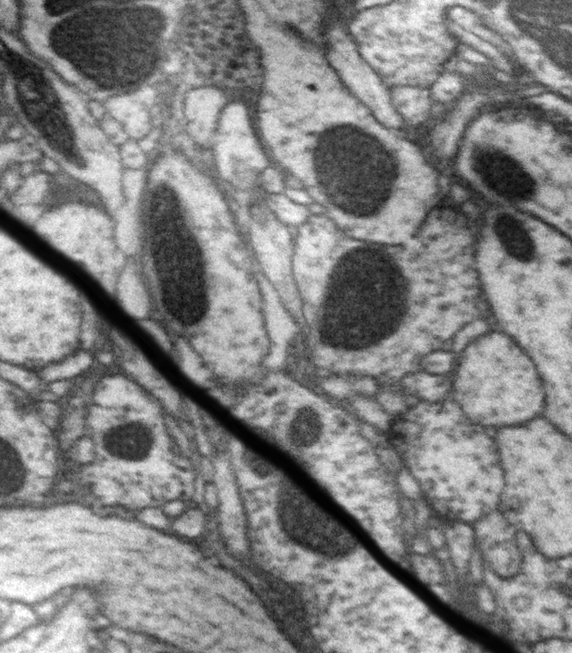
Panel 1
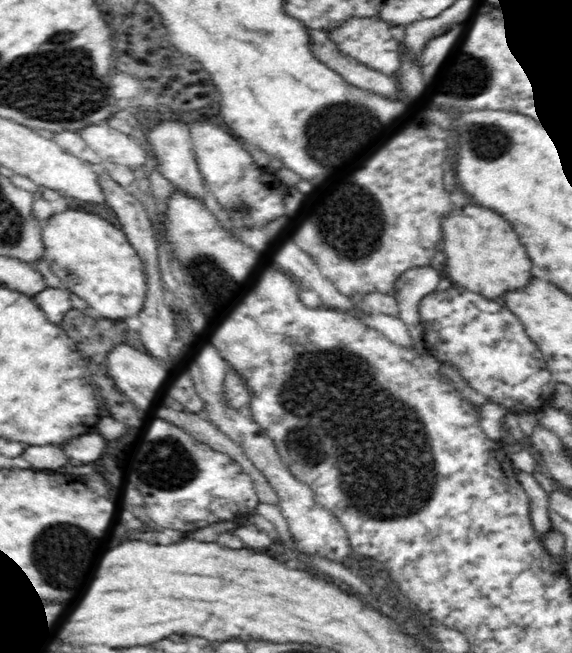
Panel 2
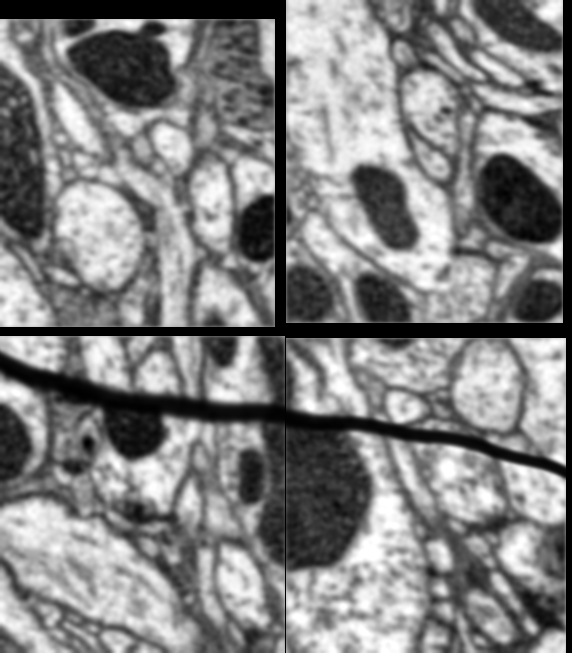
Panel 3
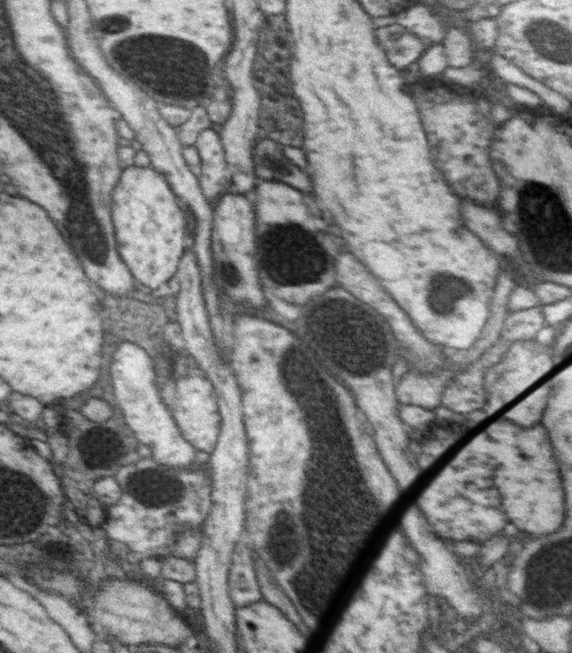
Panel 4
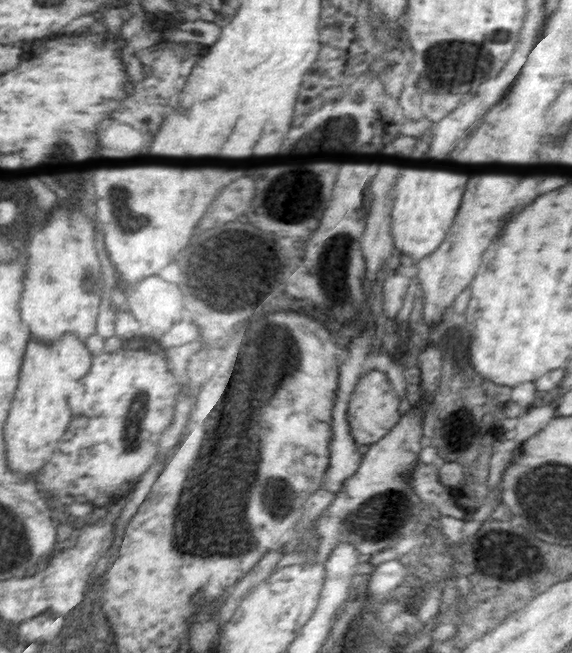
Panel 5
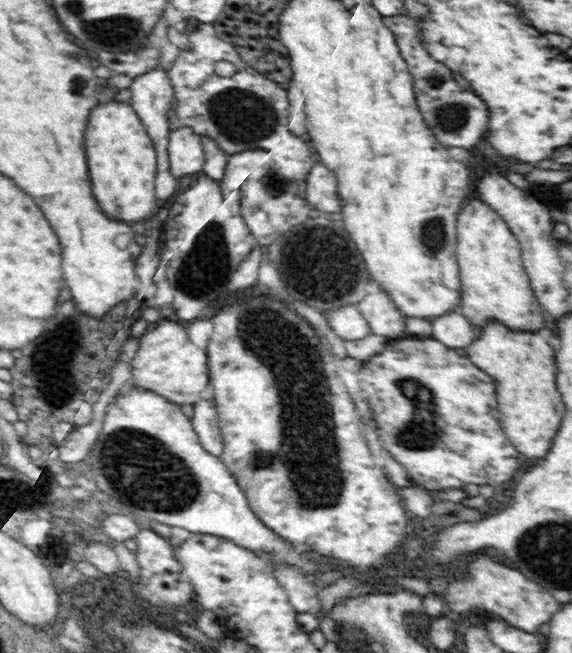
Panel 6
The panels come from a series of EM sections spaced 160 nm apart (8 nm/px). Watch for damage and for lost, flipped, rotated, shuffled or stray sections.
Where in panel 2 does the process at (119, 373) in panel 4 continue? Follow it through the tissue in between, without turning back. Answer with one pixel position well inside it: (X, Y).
(143, 379)

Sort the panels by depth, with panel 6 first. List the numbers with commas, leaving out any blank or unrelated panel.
6, 5, 4, 3, 2, 1

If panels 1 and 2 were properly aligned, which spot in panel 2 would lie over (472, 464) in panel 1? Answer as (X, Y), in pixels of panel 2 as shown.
(514, 346)

